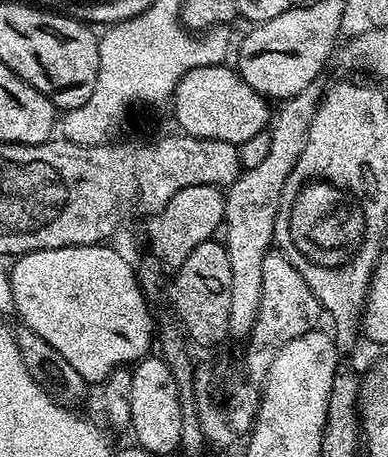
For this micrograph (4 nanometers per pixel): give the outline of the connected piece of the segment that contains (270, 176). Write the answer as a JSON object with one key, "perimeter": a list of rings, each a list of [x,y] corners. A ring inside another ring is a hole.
{"perimeter":[[[315,84],[304,88],[304,92],[285,99],[279,105],[282,106],[279,110],[277,107],[268,127],[272,136],[272,149],[269,150],[268,157],[257,168],[243,170],[238,175],[238,179],[231,182],[225,191],[226,220],[224,235],[226,234],[226,238],[224,237],[224,245],[232,264],[232,304],[228,307],[228,328],[230,334],[233,337],[238,337],[239,340],[245,339],[249,335],[250,329],[256,324],[256,316],[260,312],[260,292],[264,288],[264,256],[272,249],[274,225],[278,215],[278,201],[284,192],[284,184],[288,180],[300,152],[304,152],[308,128],[312,128],[312,120],[316,116],[318,103],[322,101],[324,93],[323,87],[320,87],[321,85]]]}

